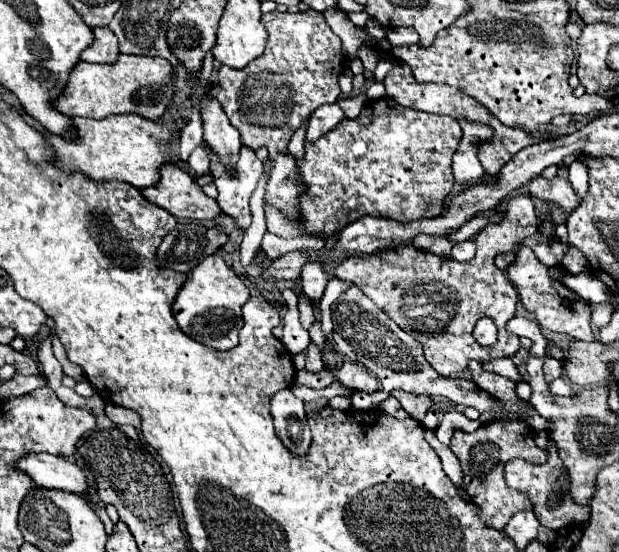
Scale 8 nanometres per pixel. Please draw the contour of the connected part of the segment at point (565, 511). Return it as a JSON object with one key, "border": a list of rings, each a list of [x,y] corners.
{"border":[[[553,440],[547,442],[547,464],[531,464],[523,458],[513,458],[511,462],[505,464],[505,480],[511,488],[523,492],[529,496],[531,504],[533,504],[533,512],[539,518],[539,522],[549,528],[549,530],[559,530],[559,528],[567,528],[571,524],[587,524],[591,518],[591,506],[581,506],[573,500],[573,496],[569,494],[569,480],[567,480],[567,470],[559,458],[559,448],[555,446]]]}

